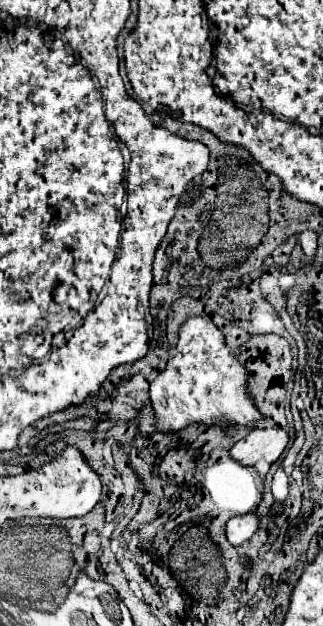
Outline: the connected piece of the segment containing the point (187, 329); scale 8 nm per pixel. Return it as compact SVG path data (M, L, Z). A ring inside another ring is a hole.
M190 316L178 330L174 356L166 362L166 370L150 384L150 402L156 418L156 430L176 434L190 424L246 428L262 420L258 406L248 394L248 370L234 354L224 334L212 320Z

